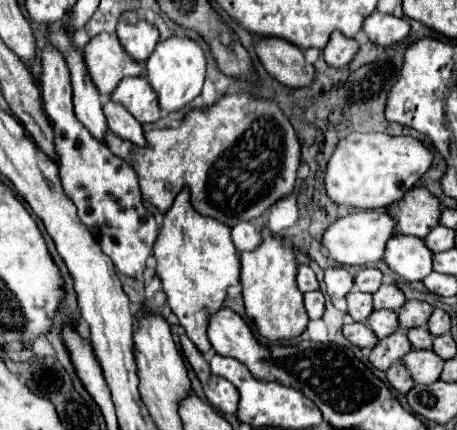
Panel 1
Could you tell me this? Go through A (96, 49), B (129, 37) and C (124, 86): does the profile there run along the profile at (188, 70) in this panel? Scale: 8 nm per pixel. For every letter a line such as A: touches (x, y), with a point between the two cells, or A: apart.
A: touches (145, 68)
B: touches (152, 51)
C: touches (155, 92)

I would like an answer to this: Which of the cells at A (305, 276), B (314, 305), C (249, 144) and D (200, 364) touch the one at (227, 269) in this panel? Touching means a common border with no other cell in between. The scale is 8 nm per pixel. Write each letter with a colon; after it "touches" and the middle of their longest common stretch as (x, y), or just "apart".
A: apart
B: apart
C: touches (196, 209)
D: touches (194, 343)

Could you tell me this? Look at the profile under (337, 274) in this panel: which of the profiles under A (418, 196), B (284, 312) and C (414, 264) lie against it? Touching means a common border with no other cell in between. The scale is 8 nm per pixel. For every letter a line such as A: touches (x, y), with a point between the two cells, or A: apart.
A: apart
B: apart
C: apart

